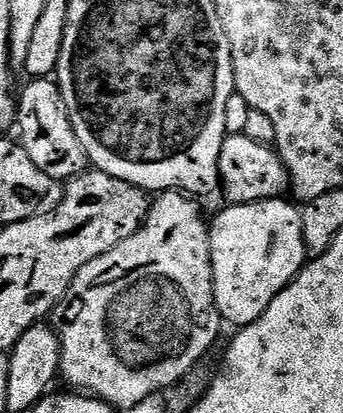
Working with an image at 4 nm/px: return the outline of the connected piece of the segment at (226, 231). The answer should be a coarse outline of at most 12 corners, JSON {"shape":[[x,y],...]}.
{"shape":[[300,210],[211,219],[217,312],[251,325],[307,262]]}

